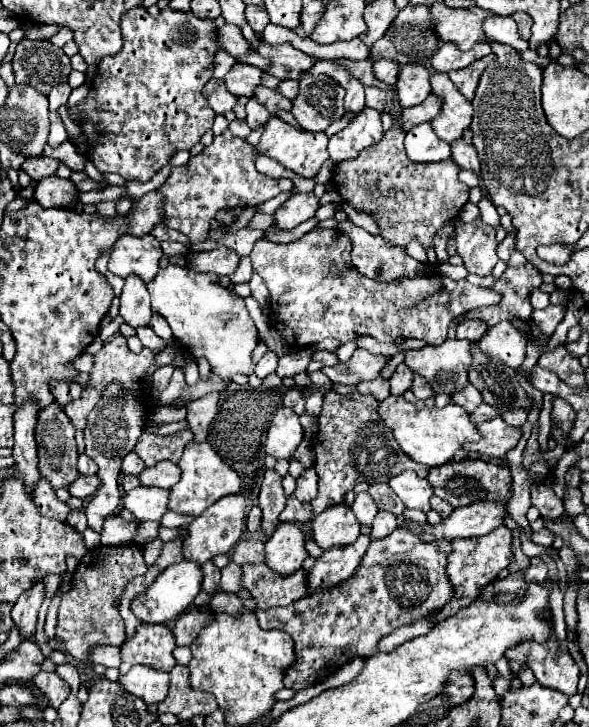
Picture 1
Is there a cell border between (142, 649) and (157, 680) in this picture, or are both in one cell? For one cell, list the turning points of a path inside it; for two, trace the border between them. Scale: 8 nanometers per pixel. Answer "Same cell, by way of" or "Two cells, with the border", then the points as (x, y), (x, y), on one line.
Two cells, with the border (121, 675), (126, 675), (132, 668), (134, 668), (134, 666), (149, 666), (155, 669), (160, 669), (161, 671), (169, 672)

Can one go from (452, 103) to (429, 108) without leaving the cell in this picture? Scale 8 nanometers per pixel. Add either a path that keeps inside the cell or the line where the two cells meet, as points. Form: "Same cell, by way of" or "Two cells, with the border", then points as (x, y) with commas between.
Two cells, with the border (429, 122), (431, 122), (439, 114), (442, 105), (441, 99), (431, 94)

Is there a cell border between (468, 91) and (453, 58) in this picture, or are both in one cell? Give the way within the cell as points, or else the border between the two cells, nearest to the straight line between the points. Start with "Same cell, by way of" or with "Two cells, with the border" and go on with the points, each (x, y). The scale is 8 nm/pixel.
Two cells, with the border (448, 74), (459, 69), (466, 69), (471, 63), (492, 54)

